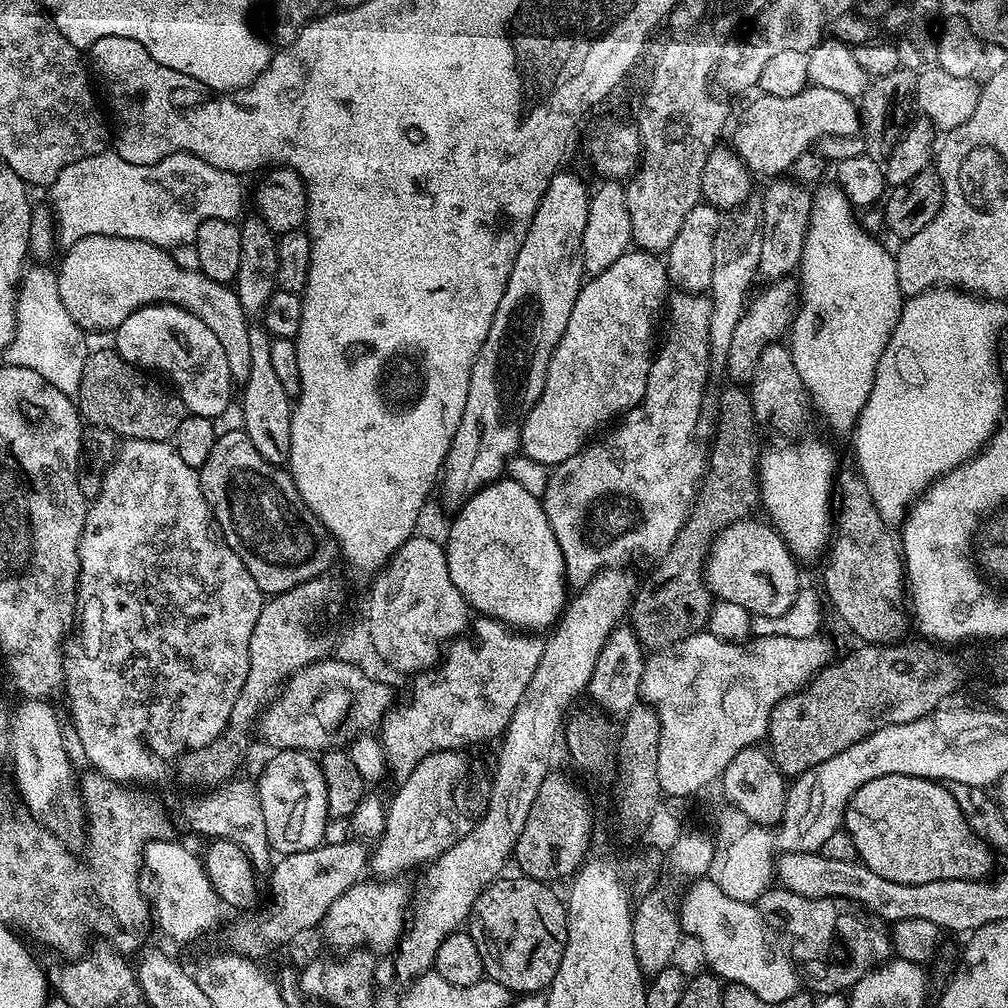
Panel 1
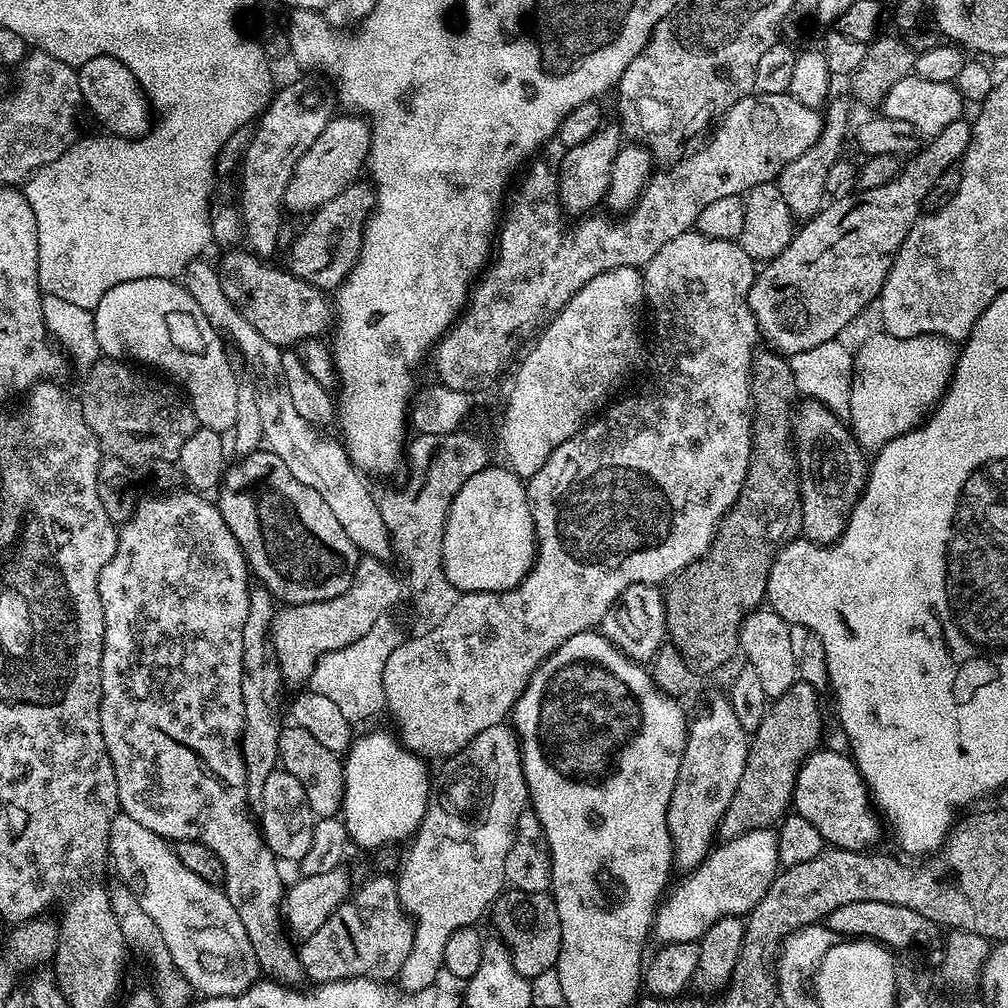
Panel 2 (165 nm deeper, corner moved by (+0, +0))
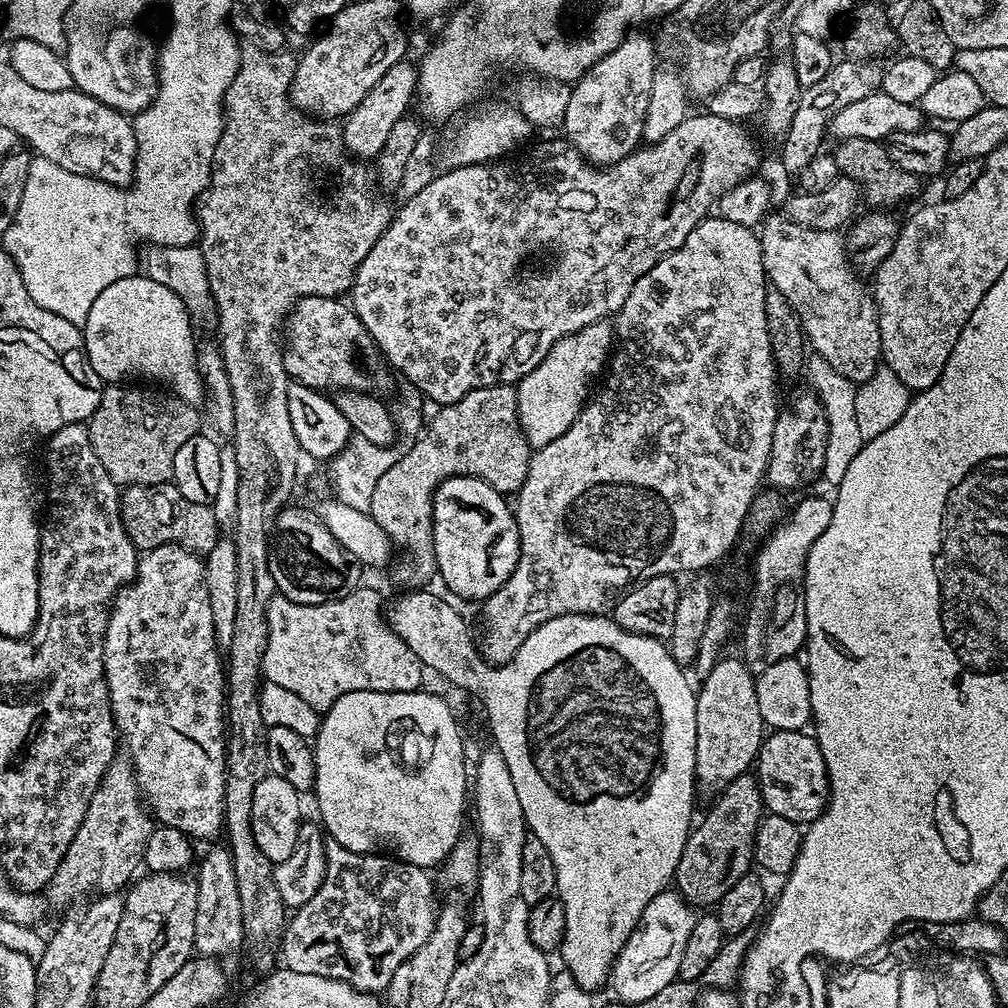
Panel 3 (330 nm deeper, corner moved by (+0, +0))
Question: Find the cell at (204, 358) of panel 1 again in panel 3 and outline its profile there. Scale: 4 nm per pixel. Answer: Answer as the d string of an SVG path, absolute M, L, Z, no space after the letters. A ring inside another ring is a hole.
M137 274L119 279L106 286L98 298L94 300L82 326L84 352L87 354L91 368L108 384L121 383L124 378L136 375L144 376L150 382L171 388L173 395L193 406L205 399L204 380L197 366L197 345L194 346L190 313L186 305L164 283L154 282L146 274Z

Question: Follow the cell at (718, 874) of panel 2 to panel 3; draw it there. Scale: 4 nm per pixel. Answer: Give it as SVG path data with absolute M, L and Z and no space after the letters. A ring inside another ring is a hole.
M674 890L660 892L647 903L609 972L608 988L620 1001L635 1006L675 983L687 939L698 919L694 912L695 909Z

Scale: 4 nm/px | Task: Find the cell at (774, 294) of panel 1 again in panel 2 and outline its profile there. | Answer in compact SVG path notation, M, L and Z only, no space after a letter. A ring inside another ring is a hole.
M967 119L950 122L950 126L931 137L926 146L921 147L901 167L899 176L886 182L886 186L856 190L833 199L825 203L812 219L799 225L798 231L788 243L788 248L757 271L756 281L748 291L748 305L756 319L756 331L762 337L763 343L764 340L768 343L765 345L769 349L781 354L793 354L821 346L837 339L841 335L839 332L851 320L858 319L860 312L866 311L871 304L873 307L906 234L910 234L921 215L926 194L930 194L938 178L942 178L948 168L959 165L963 160L971 137L972 125Z

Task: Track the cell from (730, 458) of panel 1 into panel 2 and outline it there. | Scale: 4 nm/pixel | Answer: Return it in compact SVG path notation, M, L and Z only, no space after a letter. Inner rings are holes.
M775 350L757 351L752 357L748 385L752 395L752 453L744 485L732 509L720 519L708 553L679 573L671 581L672 589L667 589L664 597L667 639L683 653L693 673L716 672L723 664L731 662L732 655L740 652L740 624L748 613L756 611L765 603L772 560L785 542L797 539L802 532L800 477L792 442L792 417L798 391L789 361Z

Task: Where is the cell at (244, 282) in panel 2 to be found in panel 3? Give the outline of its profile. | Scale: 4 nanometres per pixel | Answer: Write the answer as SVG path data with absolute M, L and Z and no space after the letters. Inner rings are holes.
M301 296L292 305L286 324L284 369L295 383L317 390L352 389L371 393L376 384L372 375L382 364L382 353L366 326L360 324L356 313L342 301L330 296Z

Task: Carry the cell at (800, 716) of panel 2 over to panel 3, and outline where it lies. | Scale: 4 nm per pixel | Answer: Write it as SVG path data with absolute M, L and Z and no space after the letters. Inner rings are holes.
M752 774L734 778L717 796L720 797L701 818L700 825L698 820L689 831L682 858L678 858L674 886L678 894L692 906L719 903L728 889L727 881L738 882L738 878L750 872L754 864L756 831L766 812L757 777Z

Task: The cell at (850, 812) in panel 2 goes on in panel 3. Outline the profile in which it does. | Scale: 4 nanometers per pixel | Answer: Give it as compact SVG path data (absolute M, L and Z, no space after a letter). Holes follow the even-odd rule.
M769 731L754 765L764 807L796 825L817 820L828 807L828 771L815 735L807 731Z

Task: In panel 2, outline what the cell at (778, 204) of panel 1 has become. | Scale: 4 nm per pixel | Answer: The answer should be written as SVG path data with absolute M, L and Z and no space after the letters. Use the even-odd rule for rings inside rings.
M829 99L826 104L826 111L823 113L824 128L820 132L820 137L794 162L790 162L781 170L778 177L778 187L786 206L792 211L793 217L797 221L803 222L812 219L826 203L826 174L830 174L830 166L835 160L841 159L844 148L844 135L849 135L850 124L848 128L848 104L847 99L834 100ZM848 103L848 104L847 104Z

